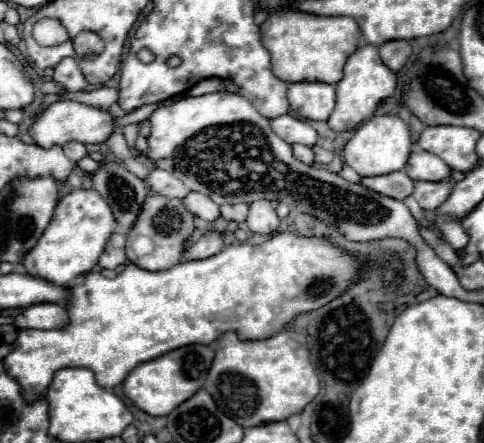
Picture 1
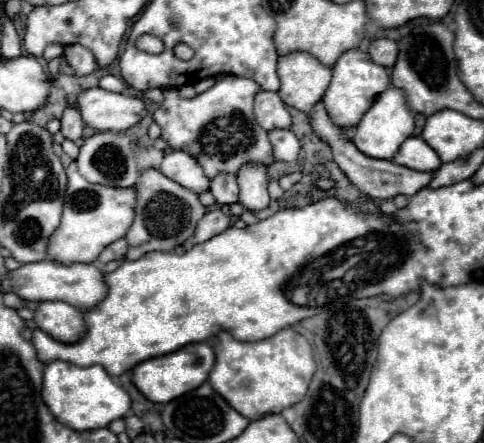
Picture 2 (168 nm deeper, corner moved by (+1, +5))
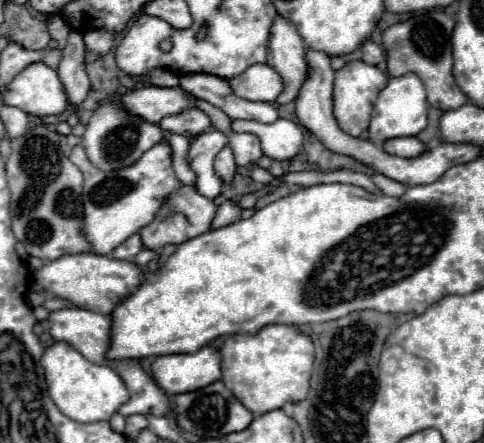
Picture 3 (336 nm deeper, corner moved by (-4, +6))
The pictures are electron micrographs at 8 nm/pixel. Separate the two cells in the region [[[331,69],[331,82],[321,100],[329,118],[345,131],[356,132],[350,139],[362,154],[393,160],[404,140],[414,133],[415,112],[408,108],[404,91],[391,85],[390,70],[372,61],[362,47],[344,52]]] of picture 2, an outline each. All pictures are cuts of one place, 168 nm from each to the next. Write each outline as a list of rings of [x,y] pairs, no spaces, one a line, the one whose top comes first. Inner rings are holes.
[[[362,47],[344,52],[331,69],[331,82],[321,101],[334,125],[345,131],[348,131],[348,128],[352,130],[369,110],[369,106],[372,106],[376,97],[391,86],[390,70],[372,61],[366,49]]]
[[[391,85],[376,97],[372,106],[369,106],[369,110],[353,128],[353,132],[356,132],[356,134],[351,135],[350,139],[356,145],[356,148],[362,154],[368,155],[369,158],[393,160],[404,140],[410,138],[414,130],[415,112],[408,108],[404,91]]]

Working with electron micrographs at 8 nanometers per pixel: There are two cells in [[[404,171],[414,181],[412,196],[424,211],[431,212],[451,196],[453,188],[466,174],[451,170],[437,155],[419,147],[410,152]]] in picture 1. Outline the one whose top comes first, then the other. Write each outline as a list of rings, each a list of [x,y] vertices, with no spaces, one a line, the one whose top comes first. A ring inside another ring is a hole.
[[[413,148],[404,167],[409,178],[416,181],[441,181],[449,177],[451,168],[434,153]]]
[[[451,170],[449,177],[441,181],[416,181],[412,196],[424,211],[434,212],[451,196],[453,188],[465,178],[465,174]]]

